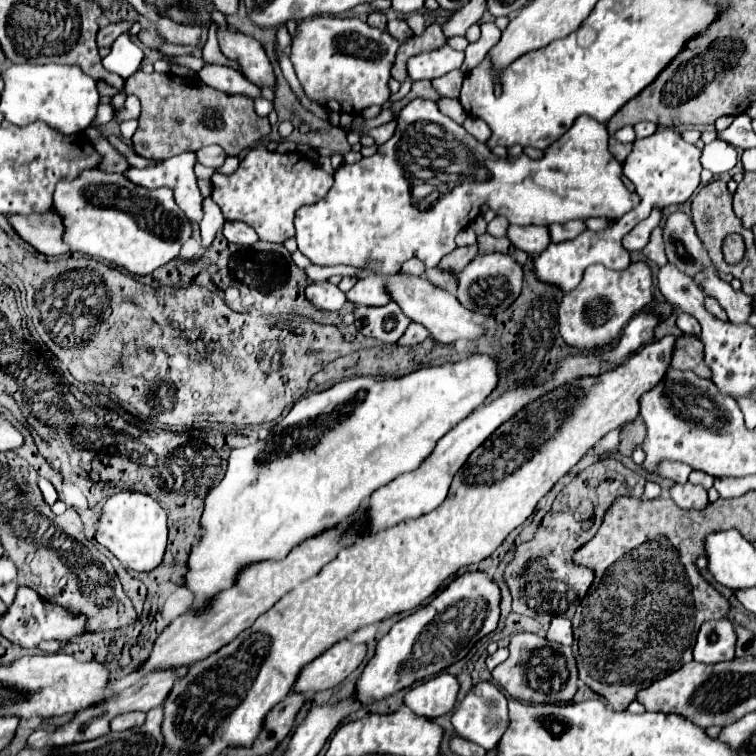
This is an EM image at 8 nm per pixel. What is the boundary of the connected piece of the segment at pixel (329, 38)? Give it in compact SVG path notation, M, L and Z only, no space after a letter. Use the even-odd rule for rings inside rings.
M318 17L298 25L298 37L292 39L290 59L310 101L338 113L356 115L372 105L384 105L388 101L390 69L398 47L398 39L388 31L374 29L360 19Z

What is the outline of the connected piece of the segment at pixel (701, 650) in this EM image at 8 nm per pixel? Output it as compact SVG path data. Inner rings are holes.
M728 617L706 621L700 627L698 641L694 645L694 661L698 663L720 663L734 659L736 631Z

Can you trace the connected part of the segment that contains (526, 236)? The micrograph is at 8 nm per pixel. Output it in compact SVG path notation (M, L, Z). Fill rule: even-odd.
M510 225L508 237L514 247L526 253L540 253L550 245L550 231L548 227L520 227Z

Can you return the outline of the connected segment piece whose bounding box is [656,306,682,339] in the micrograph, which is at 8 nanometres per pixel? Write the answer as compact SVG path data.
M673 307L673 312L668 319L664 319L658 327L656 327L656 339L662 339L664 335L682 335L682 331L678 331L676 327L677 307Z

